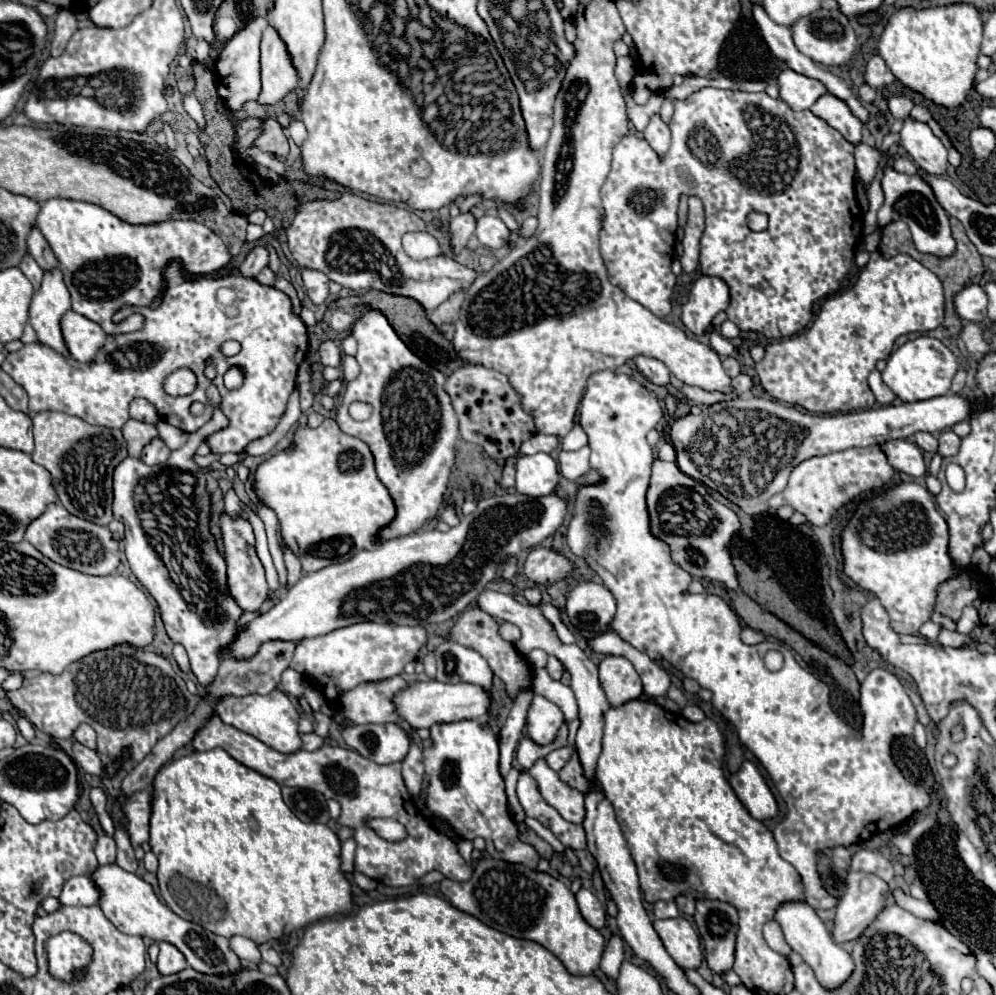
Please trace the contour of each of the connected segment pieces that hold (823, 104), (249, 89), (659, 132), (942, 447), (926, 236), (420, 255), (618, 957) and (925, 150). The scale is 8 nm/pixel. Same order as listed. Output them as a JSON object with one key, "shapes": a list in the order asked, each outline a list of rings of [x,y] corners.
{"shapes":[[[[824,94],[810,106],[810,110],[818,118],[826,120],[828,126],[838,130],[850,144],[854,144],[854,146],[860,144],[862,122],[858,122],[858,118],[854,118],[854,114],[850,114],[850,108],[840,98],[834,98],[832,94]]],[[[256,18],[248,23],[238,34],[234,34],[228,44],[222,48],[218,62],[216,62],[216,84],[218,84],[218,94],[222,102],[230,110],[240,110],[244,102],[256,100],[258,90],[260,90],[260,36],[264,28],[268,26],[266,18]]],[[[658,114],[652,116],[648,128],[644,130],[644,138],[658,156],[664,156],[666,150],[670,148],[670,128],[662,122],[662,118]]],[[[944,430],[940,432],[938,436],[938,454],[940,456],[952,456],[952,454],[958,454],[958,448],[960,448],[960,436],[956,436],[952,430]]],[[[886,166],[884,174],[882,174],[882,192],[884,192],[884,204],[878,210],[878,224],[886,226],[894,220],[904,220],[910,226],[914,244],[920,252],[930,252],[936,256],[950,256],[954,252],[954,238],[950,232],[950,222],[946,212],[942,210],[942,206],[938,206],[938,200],[934,198],[934,192],[930,190],[930,186],[922,180],[922,176],[914,174],[902,174],[896,172],[894,168]]],[[[406,232],[402,238],[402,246],[404,246],[406,254],[414,260],[434,258],[442,252],[438,240],[428,232]]],[[[612,934],[610,940],[608,940],[608,944],[606,944],[606,950],[602,954],[600,968],[602,968],[602,972],[606,976],[616,978],[622,960],[624,960],[624,940],[618,934]]],[[[906,118],[904,128],[900,130],[900,144],[912,156],[912,160],[920,170],[936,176],[946,174],[948,150],[932,134],[928,124]]]]}

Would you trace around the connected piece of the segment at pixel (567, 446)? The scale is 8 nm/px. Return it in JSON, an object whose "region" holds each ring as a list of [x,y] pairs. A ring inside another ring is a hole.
{"region":[[[576,422],[576,426],[570,430],[570,434],[562,440],[562,450],[578,450],[588,444],[588,436],[582,430],[582,426]]]}

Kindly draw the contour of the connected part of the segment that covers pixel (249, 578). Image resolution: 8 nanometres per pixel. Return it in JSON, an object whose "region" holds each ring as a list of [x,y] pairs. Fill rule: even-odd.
{"region":[[[222,514],[220,518],[220,526],[222,526],[222,536],[224,536],[224,558],[228,562],[228,586],[230,586],[230,594],[234,594],[236,602],[246,610],[246,612],[254,612],[262,606],[262,602],[268,598],[268,584],[264,578],[264,568],[262,562],[256,556],[254,550],[254,532],[248,520],[234,520],[228,514]]]}

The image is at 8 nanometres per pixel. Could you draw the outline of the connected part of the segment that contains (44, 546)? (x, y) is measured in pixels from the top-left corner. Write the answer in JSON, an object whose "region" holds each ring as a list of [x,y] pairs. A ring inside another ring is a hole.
{"region":[[[54,502],[48,504],[44,514],[28,524],[24,540],[28,540],[46,558],[84,574],[92,574],[92,576],[112,574],[120,564],[118,542],[114,542],[110,530],[106,526],[98,526],[88,520],[72,516],[62,504],[54,504]]]}

